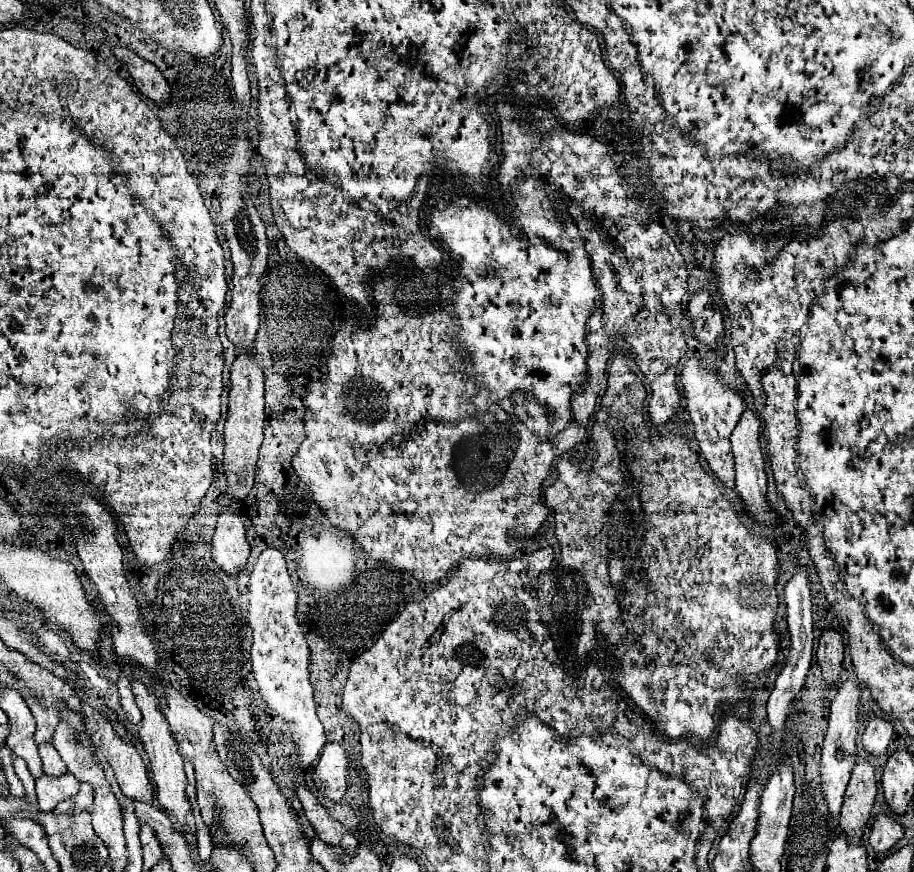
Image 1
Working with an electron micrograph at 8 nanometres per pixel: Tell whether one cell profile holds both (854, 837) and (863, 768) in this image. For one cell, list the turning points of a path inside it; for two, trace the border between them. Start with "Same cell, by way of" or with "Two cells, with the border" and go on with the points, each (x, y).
Same cell, by way of (849, 831), (853, 816), (854, 785)

